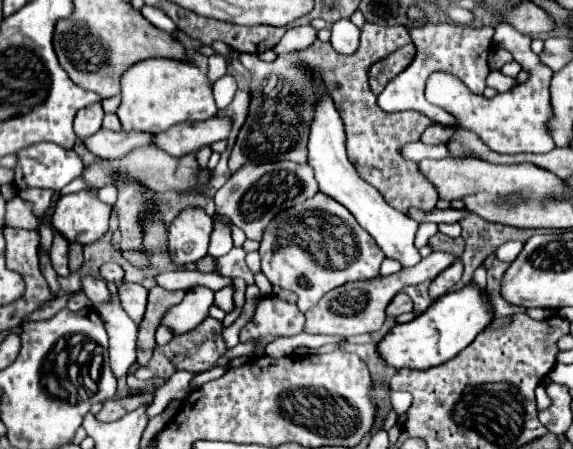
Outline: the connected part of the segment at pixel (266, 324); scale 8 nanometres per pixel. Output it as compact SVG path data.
M275 295L263 297L255 309L253 319L241 329L239 339L261 339L257 355L263 355L263 349L269 341L277 337L291 337L303 331L305 315L287 301L281 301Z

